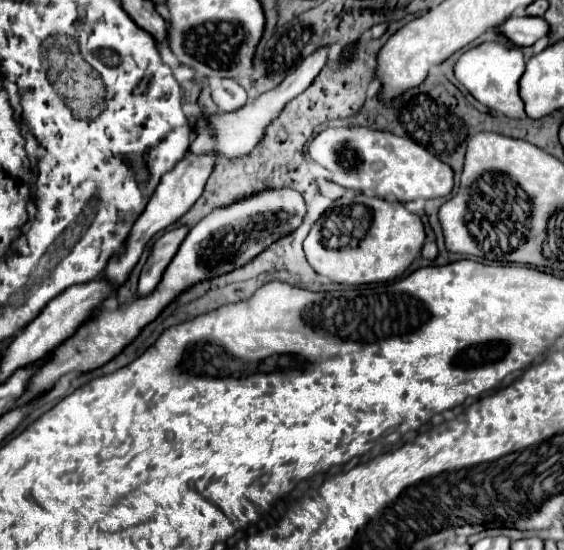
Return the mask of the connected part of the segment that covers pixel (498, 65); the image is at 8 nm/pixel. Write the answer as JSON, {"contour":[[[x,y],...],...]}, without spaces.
{"contour":[[[486,41],[480,43],[466,53],[462,53],[454,65],[456,79],[468,89],[468,93],[486,105],[488,109],[494,109],[506,117],[522,119],[526,117],[522,97],[518,93],[518,81],[524,73],[524,55],[518,47],[510,47],[498,41]]]}

